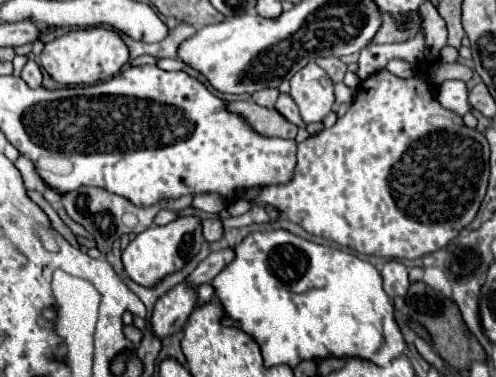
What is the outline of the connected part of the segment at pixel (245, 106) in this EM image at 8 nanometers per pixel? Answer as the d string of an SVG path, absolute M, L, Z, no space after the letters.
M238 100L238 102L230 102L228 110L242 114L246 122L264 136L296 138L298 134L298 126L288 122L276 108L264 108L264 106L256 106L256 102L250 102L250 100L246 102Z

